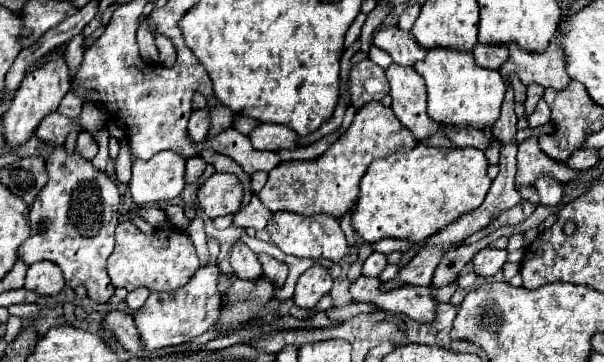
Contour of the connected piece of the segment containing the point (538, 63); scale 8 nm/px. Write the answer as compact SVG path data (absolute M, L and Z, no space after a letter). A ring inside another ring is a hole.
M552 40L544 54L528 54L526 50L518 50L518 46L510 46L508 60L510 62L500 68L504 80L510 72L514 72L524 84L536 82L554 90L562 90L570 84L570 76L566 74L566 54L562 54L556 40Z

